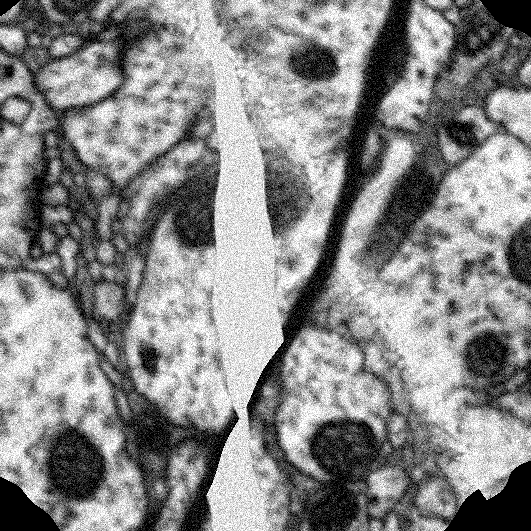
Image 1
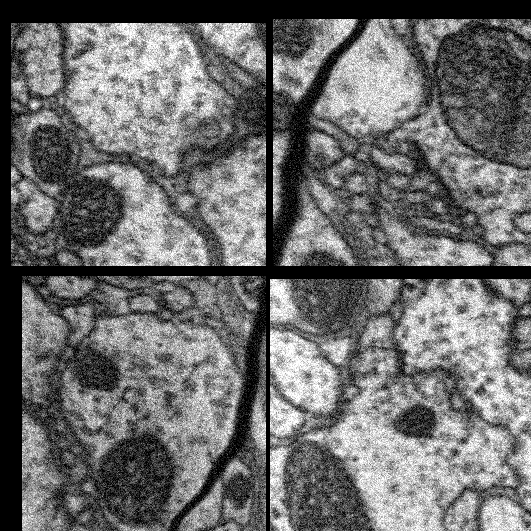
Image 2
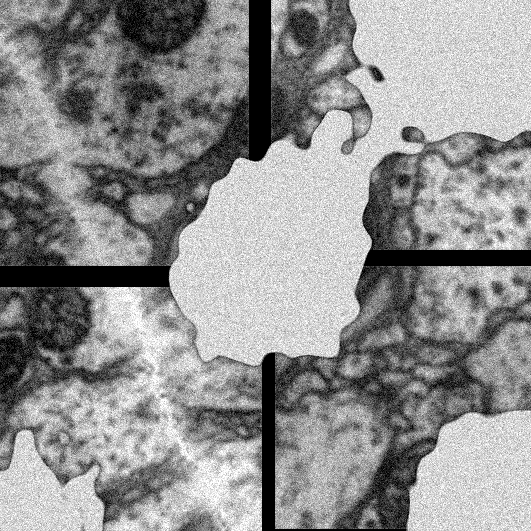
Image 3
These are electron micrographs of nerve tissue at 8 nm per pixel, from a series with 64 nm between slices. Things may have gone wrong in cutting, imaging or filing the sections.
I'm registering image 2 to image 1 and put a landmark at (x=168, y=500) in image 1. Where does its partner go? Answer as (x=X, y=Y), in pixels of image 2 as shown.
(x=202, y=66)

